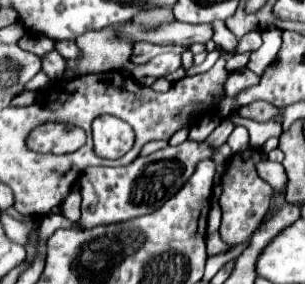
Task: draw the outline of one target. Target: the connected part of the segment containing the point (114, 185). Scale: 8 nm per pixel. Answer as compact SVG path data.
M225 117L215 131L207 137L207 141L191 141L171 147L167 145L161 151L155 151L147 157L137 157L127 167L91 167L83 171L81 177L81 227L93 229L99 225L111 225L111 223L123 223L141 215L147 215L155 209L159 209L167 199L171 199L195 173L197 165L203 159L213 159L217 149L227 141L227 137L235 129L235 123L231 117Z

